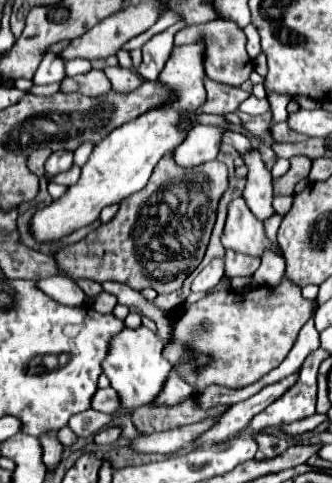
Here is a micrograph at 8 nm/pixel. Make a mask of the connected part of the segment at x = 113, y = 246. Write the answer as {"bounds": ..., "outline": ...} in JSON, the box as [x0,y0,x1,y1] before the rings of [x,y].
{"bounds":[57,154,229,294],"outline":[[[171,154],[159,160],[149,184],[141,192],[119,204],[113,222],[101,224],[85,240],[59,250],[57,264],[61,264],[63,272],[71,278],[123,282],[133,290],[153,288],[159,294],[181,288],[183,280],[203,260],[217,220],[219,200],[229,190],[229,174],[221,162],[181,168]]]}

